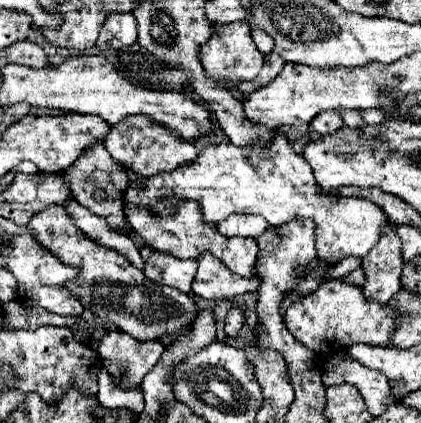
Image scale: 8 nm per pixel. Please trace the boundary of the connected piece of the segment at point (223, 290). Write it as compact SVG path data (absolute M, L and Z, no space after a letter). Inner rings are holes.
M203 253L199 259L199 269L193 281L193 293L203 299L231 299L235 295L257 291L259 277L243 279L231 273L219 259L215 259L211 253Z

